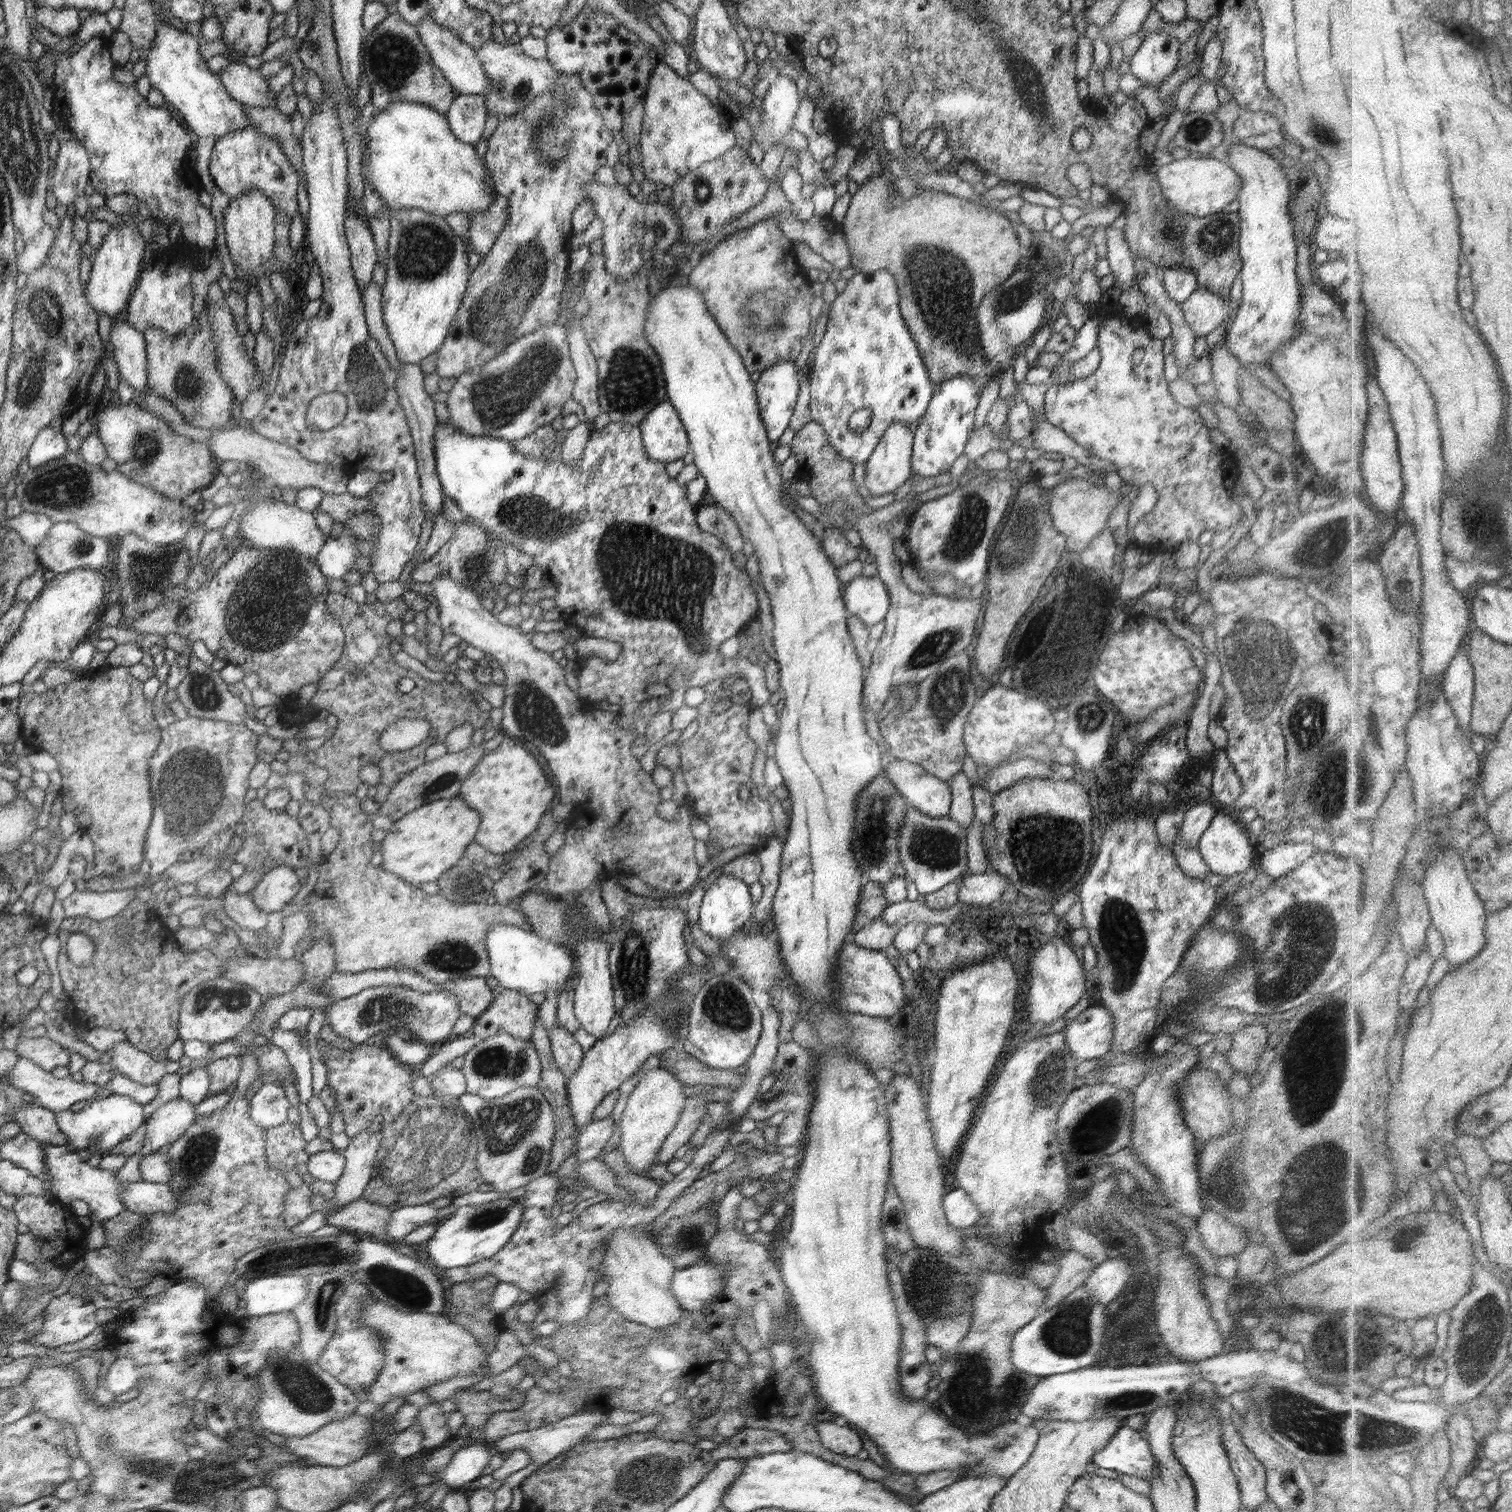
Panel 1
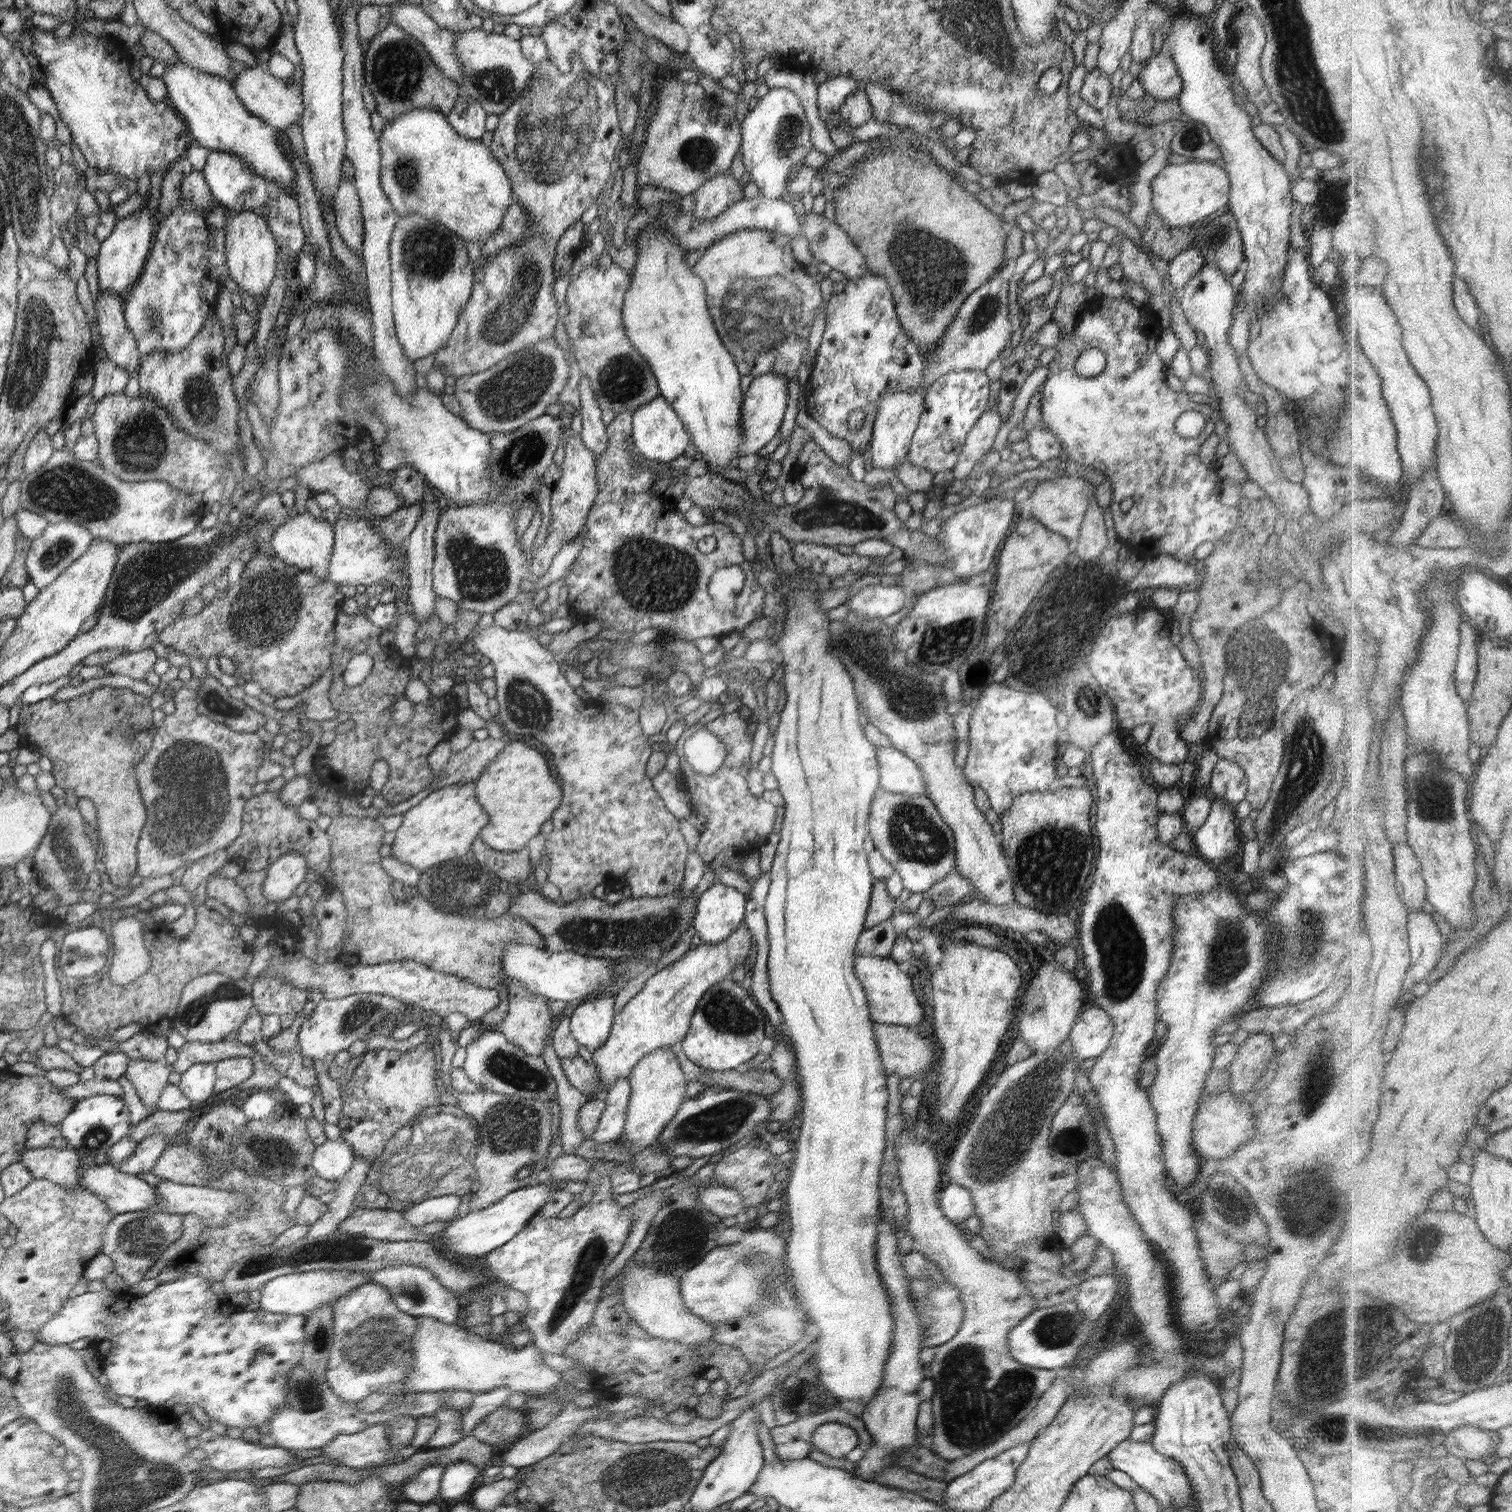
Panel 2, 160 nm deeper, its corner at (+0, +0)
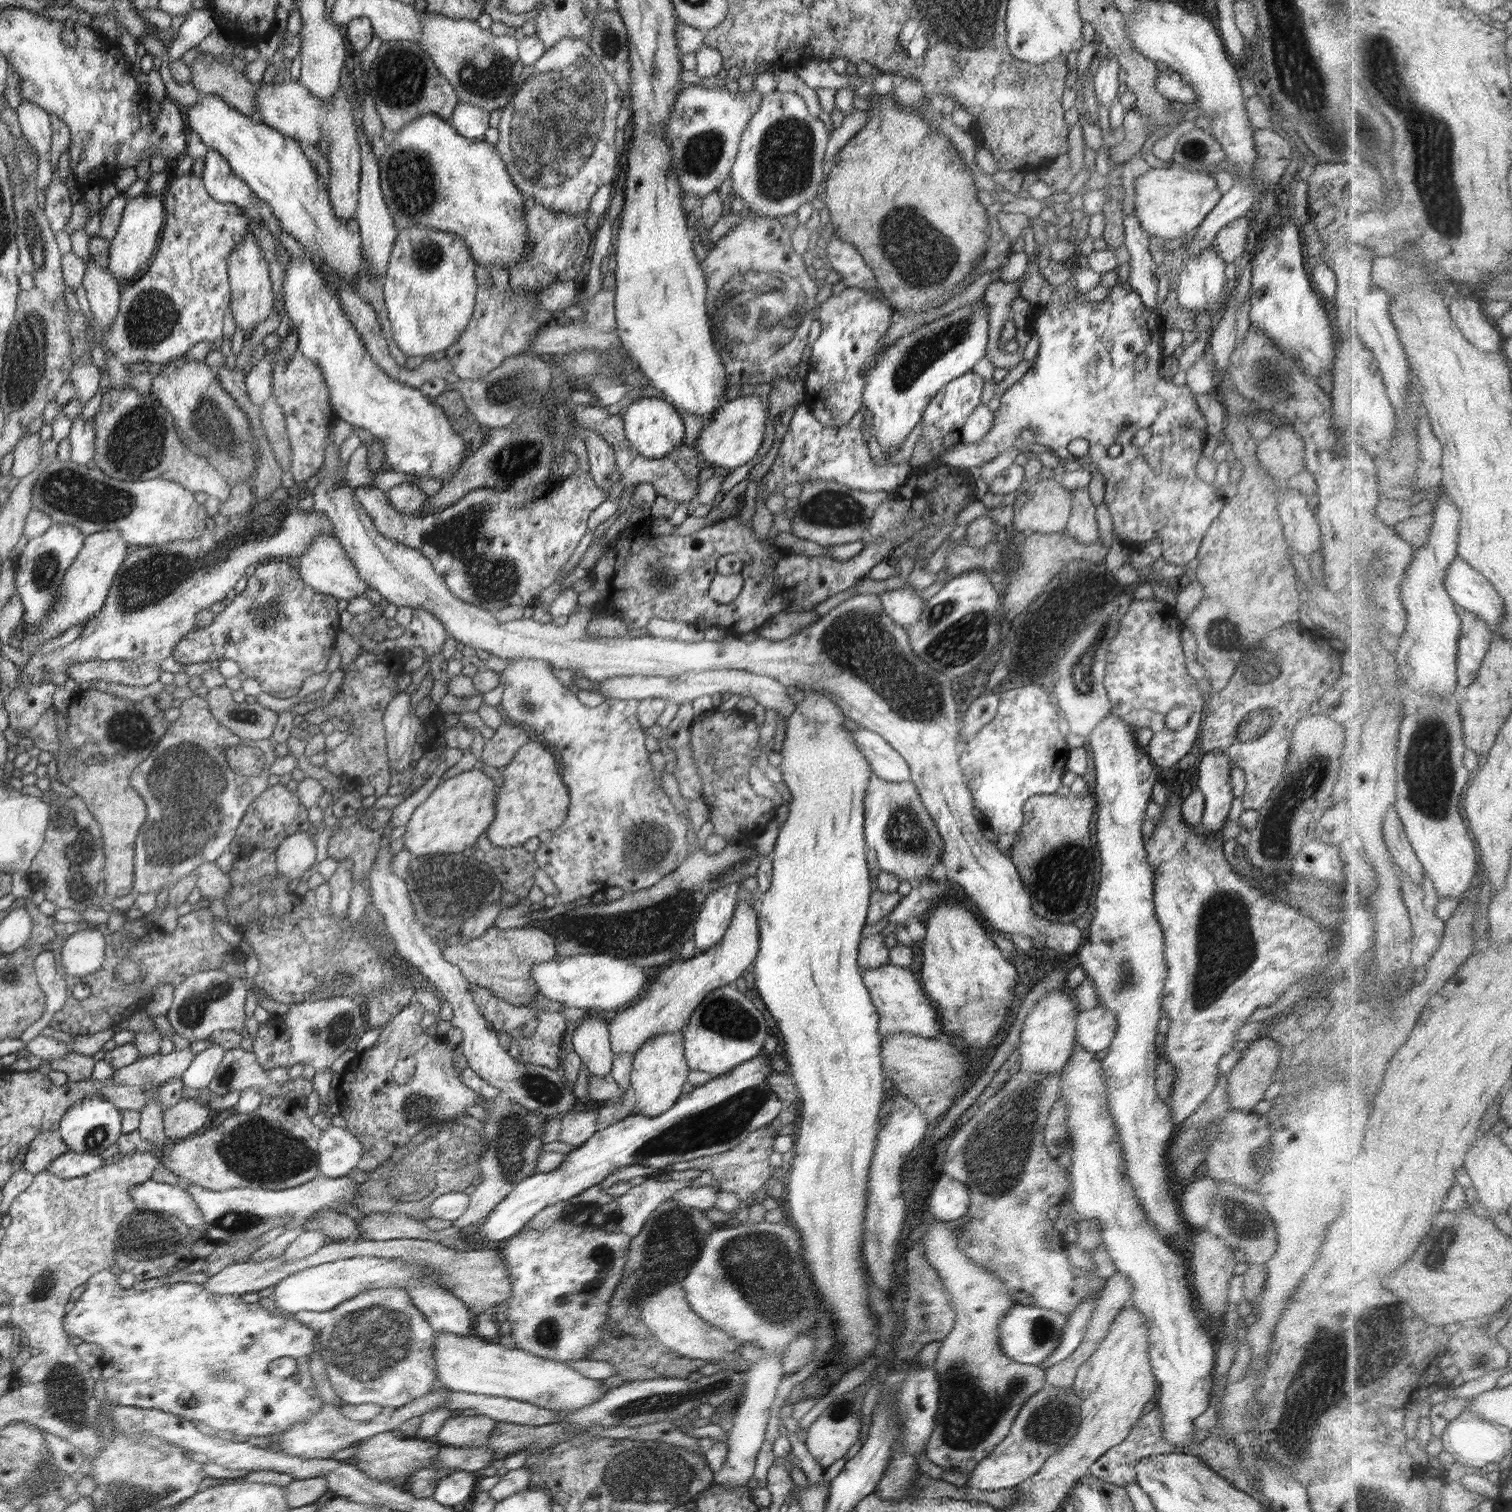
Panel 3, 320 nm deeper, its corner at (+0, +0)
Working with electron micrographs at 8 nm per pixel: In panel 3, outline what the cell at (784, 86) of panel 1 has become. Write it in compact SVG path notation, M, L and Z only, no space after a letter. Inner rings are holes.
M774 91L772 94L766 94L760 102L760 109L756 111L756 115L752 117L752 120L746 125L744 132L739 142L739 149L736 160L734 161L733 167L731 168L730 178L732 178L732 190L735 196L740 196L743 200L743 204L748 210L759 214L760 217L771 217L774 219L782 220L785 216L797 212L797 210L805 202L812 202L814 198L821 197L818 193L820 190L820 184L825 180L826 175L824 174L824 151L826 150L826 144L828 144L831 136L828 126L822 123L820 119L810 116L806 104L803 98L796 93L783 93L780 91Z

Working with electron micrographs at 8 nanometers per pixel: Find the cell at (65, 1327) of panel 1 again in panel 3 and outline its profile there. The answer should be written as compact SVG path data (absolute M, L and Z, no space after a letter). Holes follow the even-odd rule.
M102 1270L92 1277L88 1282L88 1287L82 1292L82 1295L75 1302L74 1308L64 1316L64 1330L67 1330L69 1337L78 1337L86 1343L94 1343L94 1338L98 1336L100 1330L110 1330L110 1336L106 1336L104 1340L100 1340L100 1347L114 1348L114 1366L112 1368L102 1367L101 1378L99 1380L99 1392L101 1400L110 1400L112 1405L117 1406L134 1406L140 1409L160 1410L164 1413L176 1415L184 1420L191 1421L194 1424L204 1423L209 1425L214 1430L218 1430L219 1434L225 1431L232 1432L232 1434L242 1434L242 1436L270 1436L270 1434L282 1434L296 1425L296 1423L310 1419L312 1415L316 1415L322 1409L322 1398L320 1392L316 1390L316 1386L310 1380L310 1372L308 1372L308 1360L310 1355L314 1353L314 1340L317 1338L316 1332L310 1327L304 1326L296 1316L290 1317L276 1317L268 1309L264 1309L259 1303L246 1304L238 1295L218 1295L210 1291L200 1284L192 1284L192 1282L177 1282L176 1284L164 1284L138 1292L132 1287L125 1290L119 1285L117 1280L118 1273L113 1270ZM281 1357L290 1357L296 1360L298 1364L298 1373L300 1381L294 1381L293 1376L285 1379L276 1378L268 1372L268 1366L272 1360Z

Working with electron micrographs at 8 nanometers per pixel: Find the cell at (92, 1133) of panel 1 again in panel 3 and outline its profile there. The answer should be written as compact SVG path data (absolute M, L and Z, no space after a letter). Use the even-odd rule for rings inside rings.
M95 1094L75 1102L64 1114L63 1120L59 1122L57 1131L60 1138L69 1146L69 1150L80 1154L98 1156L106 1148L116 1144L116 1140L119 1140L124 1133L122 1130L123 1116L120 1116L120 1109L116 1108L115 1103L110 1104L104 1096Z

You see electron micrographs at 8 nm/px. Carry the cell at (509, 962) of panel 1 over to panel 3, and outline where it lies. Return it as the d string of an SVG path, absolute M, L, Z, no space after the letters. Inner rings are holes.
M576 954L560 957L552 962L535 964L532 970L539 992L565 1007L584 1008L587 1012L618 1012L636 1002L646 990L650 977L644 967L612 955Z

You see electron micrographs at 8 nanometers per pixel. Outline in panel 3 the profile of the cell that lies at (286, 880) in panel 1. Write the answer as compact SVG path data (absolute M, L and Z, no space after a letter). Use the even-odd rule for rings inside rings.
M296 832L276 848L275 855L279 877L296 883L316 863L315 840L306 832Z

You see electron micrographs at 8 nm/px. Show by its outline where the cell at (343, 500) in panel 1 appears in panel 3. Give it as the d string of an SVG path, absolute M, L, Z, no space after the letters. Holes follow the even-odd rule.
M404 483L396 487L388 486L385 490L390 504L398 512L417 517L423 516L429 496L422 489L416 485Z

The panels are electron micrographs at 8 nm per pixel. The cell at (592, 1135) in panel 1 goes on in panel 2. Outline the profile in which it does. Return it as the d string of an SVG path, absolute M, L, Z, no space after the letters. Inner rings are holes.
M618 1078L603 1094L605 1109L597 1129L591 1134L597 1143L618 1141L623 1134L627 1119L627 1108L631 1095L631 1084L627 1078Z

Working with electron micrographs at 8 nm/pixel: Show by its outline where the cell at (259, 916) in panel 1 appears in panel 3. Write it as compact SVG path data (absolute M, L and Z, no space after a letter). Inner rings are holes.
M204 862L194 872L198 874L196 887L206 899L216 899L221 902L233 887L228 874L224 874L215 862Z

